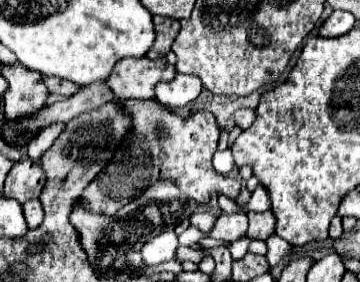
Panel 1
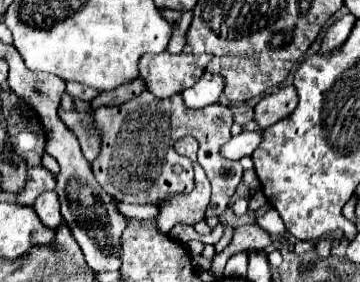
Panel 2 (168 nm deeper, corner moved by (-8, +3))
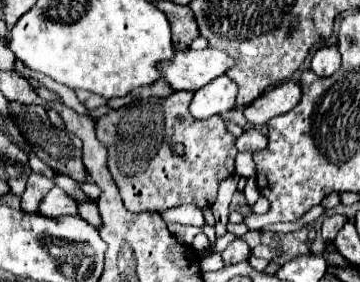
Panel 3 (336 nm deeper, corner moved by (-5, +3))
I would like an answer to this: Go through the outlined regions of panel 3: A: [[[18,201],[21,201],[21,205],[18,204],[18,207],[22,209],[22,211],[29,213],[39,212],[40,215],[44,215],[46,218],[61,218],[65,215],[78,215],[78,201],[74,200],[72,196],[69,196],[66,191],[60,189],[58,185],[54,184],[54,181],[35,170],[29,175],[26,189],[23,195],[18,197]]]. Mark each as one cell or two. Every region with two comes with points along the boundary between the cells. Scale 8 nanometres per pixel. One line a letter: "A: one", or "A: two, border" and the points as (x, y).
A: two, border (54, 184), (41, 199), (37, 208), (38, 211)

